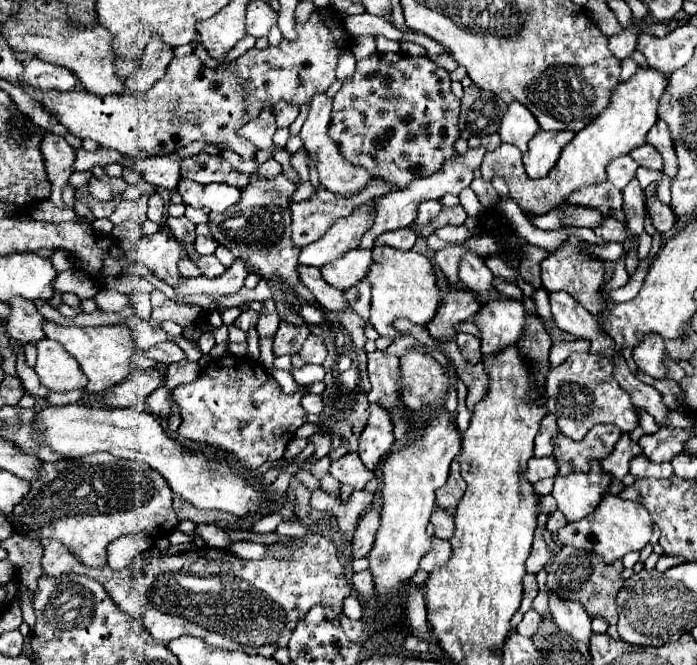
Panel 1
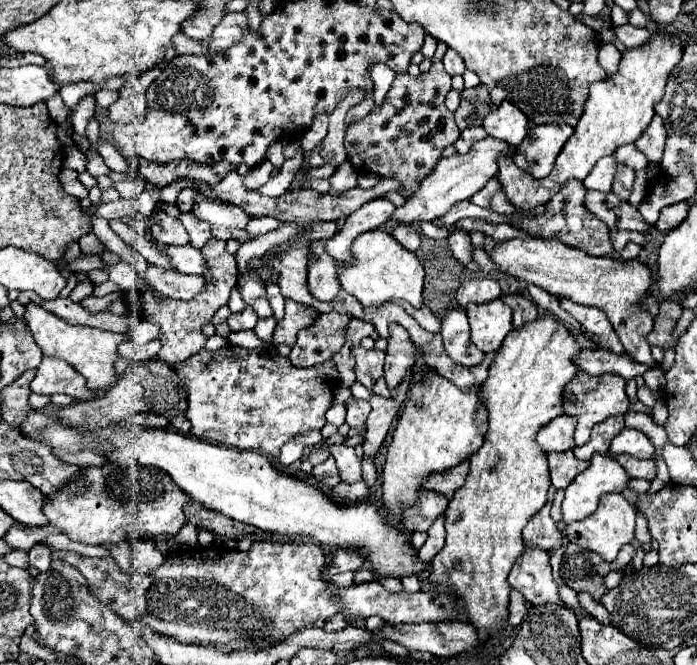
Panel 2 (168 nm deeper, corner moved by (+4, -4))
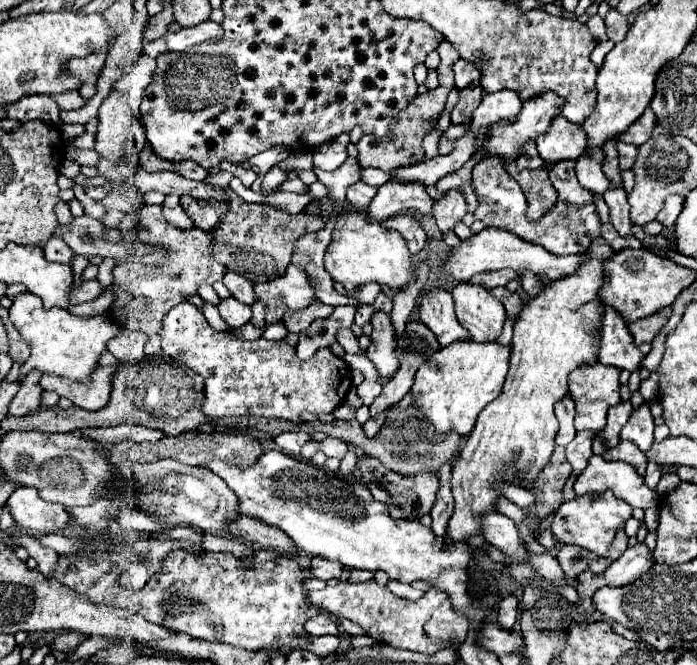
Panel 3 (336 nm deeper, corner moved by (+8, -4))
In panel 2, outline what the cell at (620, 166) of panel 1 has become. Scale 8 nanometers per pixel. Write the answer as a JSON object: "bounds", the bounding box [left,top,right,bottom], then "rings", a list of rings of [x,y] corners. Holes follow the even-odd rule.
{"bounds":[583,156,617,192],"rings":[[[605,156],[601,158],[593,170],[587,174],[587,178],[583,180],[585,188],[587,190],[597,190],[597,192],[611,192],[611,182],[613,182],[613,176],[615,176],[615,166],[617,166],[617,160],[613,156]]]}

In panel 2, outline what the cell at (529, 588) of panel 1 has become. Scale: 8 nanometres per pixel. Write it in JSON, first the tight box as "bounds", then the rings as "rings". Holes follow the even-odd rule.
{"bounds":[509,590,527,626],"rings":[[[511,590],[511,598],[509,598],[509,624],[511,626],[519,626],[523,622],[527,614],[527,602],[523,598],[523,594],[519,594],[519,590]]]}

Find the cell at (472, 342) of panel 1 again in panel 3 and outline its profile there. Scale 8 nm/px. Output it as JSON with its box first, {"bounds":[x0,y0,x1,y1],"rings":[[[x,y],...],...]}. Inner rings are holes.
{"bounds":[419,290,471,348],"rings":[[[437,290],[423,296],[419,304],[419,318],[437,336],[437,342],[441,348],[451,342],[471,340],[471,334],[455,318],[453,298],[449,292]]]}

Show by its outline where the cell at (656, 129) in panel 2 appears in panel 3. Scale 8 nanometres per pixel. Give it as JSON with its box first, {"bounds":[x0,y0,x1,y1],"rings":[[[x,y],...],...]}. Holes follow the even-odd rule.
{"bounds":[619,108,657,146],"rings":[[[647,108],[645,114],[619,136],[619,140],[627,142],[627,144],[641,146],[641,144],[645,144],[651,138],[651,130],[655,128],[655,124],[657,124],[655,122],[655,114],[653,114],[651,108]]]}

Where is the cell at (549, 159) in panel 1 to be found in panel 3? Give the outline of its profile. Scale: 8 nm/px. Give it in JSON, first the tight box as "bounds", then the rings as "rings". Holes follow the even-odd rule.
{"bounds":[537,116,585,162],"rings":[[[557,116],[551,122],[549,130],[537,138],[539,156],[545,162],[561,162],[561,160],[577,160],[585,152],[585,132],[579,124],[567,122],[563,116]]]}

